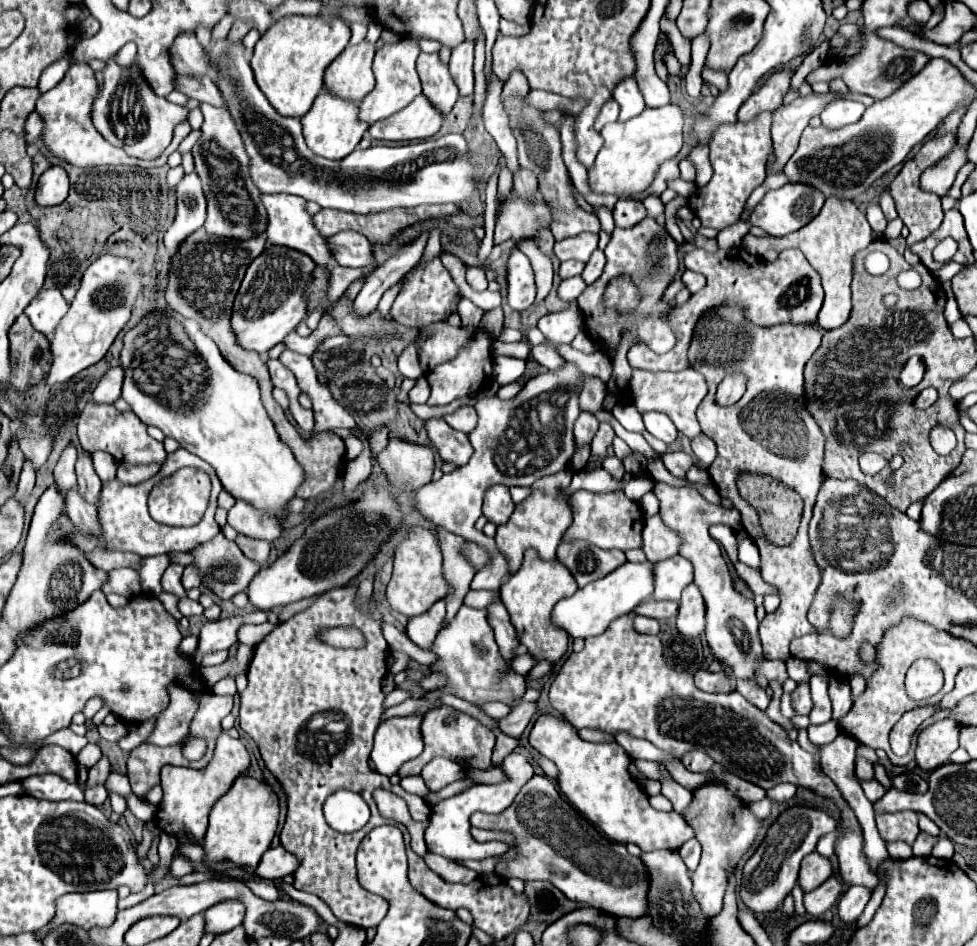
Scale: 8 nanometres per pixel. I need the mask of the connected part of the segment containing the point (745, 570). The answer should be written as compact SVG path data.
M738 562L736 564L736 572L738 572L738 576L748 584L748 588L752 590L752 594L754 596L764 596L764 594L774 594L775 588L772 588L770 584L766 584L764 580L762 580L762 576L760 576L760 572L756 572L754 568L748 568L746 564L742 564L742 562Z

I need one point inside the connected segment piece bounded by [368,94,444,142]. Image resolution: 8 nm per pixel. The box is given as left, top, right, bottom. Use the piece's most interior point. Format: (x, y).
(419, 120)

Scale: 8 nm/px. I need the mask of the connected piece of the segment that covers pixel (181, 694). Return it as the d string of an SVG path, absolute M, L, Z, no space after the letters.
M170 684L168 694L170 694L170 706L160 714L156 728L148 738L150 744L170 746L182 742L188 736L190 720L198 710L196 694L188 694L188 690L184 690L182 686Z

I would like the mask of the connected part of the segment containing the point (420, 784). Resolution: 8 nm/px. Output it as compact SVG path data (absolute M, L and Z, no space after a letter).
M410 776L410 778L402 778L400 780L400 786L406 790L406 792L412 792L412 794L418 794L422 798L426 798L430 794L430 790L426 788L424 780L420 776Z

